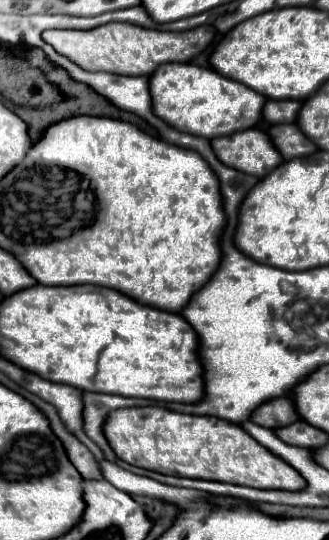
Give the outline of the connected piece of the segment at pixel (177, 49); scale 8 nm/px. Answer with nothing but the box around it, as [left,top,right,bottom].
[42,23,216,77]

